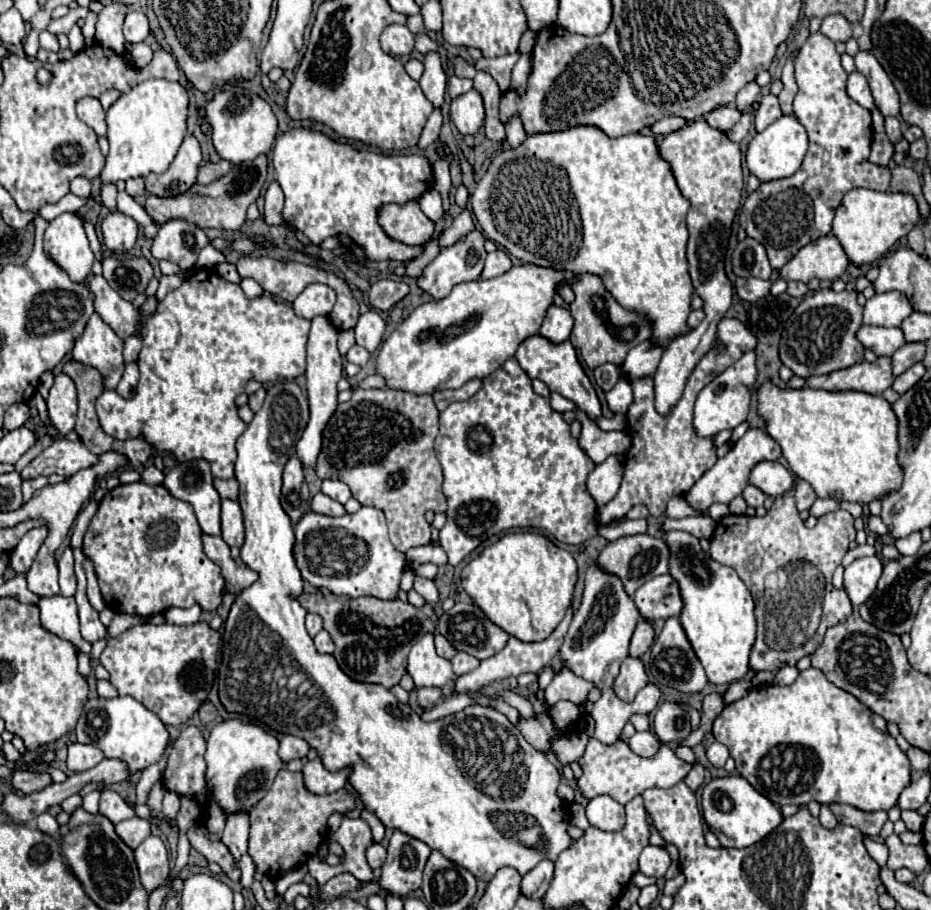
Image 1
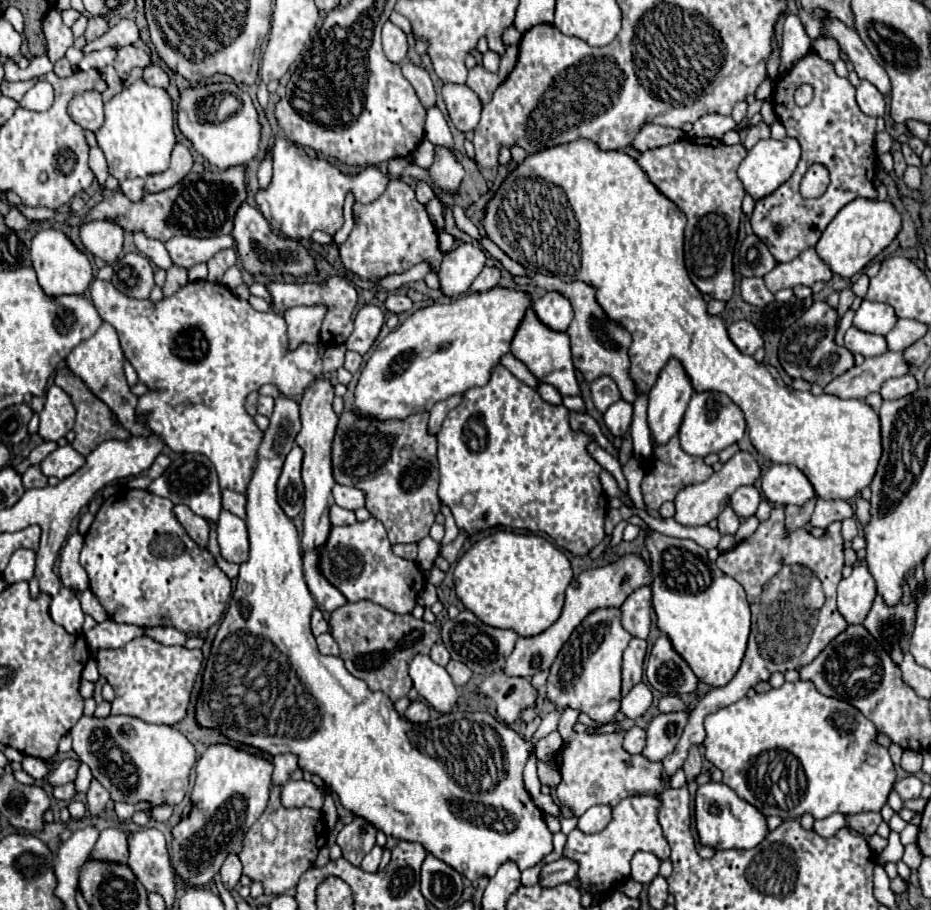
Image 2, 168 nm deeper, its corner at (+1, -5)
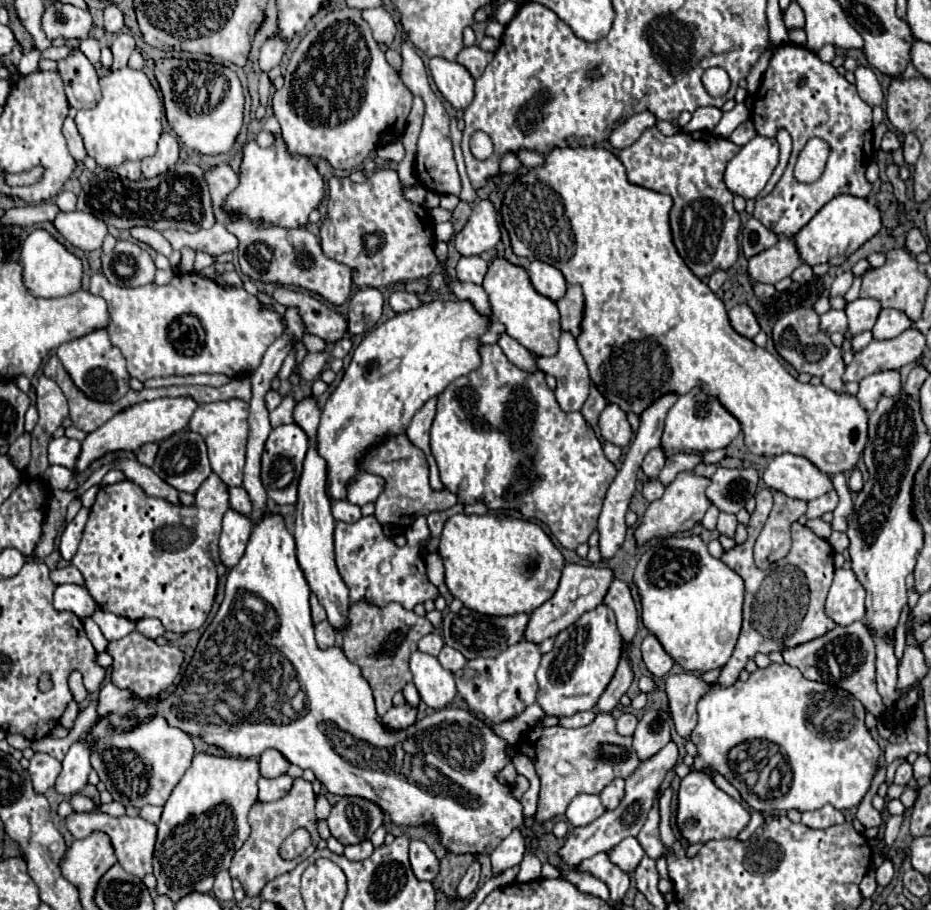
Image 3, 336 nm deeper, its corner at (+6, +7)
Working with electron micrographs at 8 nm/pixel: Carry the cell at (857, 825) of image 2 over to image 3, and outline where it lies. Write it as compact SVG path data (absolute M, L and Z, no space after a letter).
M879 768L879 772L875 774L875 778L873 778L873 784L871 784L871 788L869 788L869 792L865 794L865 798L861 800L861 804L859 804L859 808L857 808L857 820L865 826L865 828L871 828L871 826L879 826L881 824L881 812L877 812L875 808L873 808L873 804L871 804L871 800L873 800L873 796L877 794L877 788L879 788L879 784L881 782L885 782L885 768Z

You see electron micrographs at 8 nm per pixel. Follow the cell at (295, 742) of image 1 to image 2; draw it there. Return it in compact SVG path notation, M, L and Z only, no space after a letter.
M282 754L282 756L274 756L272 760L274 766L274 774L272 774L272 784L286 784L290 780L290 774L298 768L298 758L294 754Z

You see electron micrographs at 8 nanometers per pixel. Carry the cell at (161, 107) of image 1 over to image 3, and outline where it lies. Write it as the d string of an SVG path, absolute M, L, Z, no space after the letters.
M125 66L121 70L111 72L109 76L101 78L99 84L101 84L101 92L103 92L101 102L91 110L79 110L75 116L75 124L85 142L87 154L93 156L101 168L109 168L109 170L121 166L125 160L143 160L147 156L153 156L157 152L157 140L163 132L163 126L161 126L163 100L161 100L157 88L147 78L147 74L143 70L131 70Z

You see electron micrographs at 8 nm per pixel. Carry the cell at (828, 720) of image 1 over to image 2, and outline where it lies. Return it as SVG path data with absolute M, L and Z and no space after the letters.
M802 680L784 682L780 688L770 688L764 694L754 694L752 698L742 698L742 700L730 704L730 706L720 708L718 712L706 716L704 728L706 728L706 738L704 738L704 750L706 750L704 756L706 756L706 760L710 760L710 764L714 764L724 774L722 782L726 786L730 786L742 800L746 800L748 804L758 808L764 816L780 816L782 820L788 820L788 816L790 818L800 818L802 814L812 814L818 820L818 818L830 816L834 812L840 812L844 816L858 814L858 812L870 812L870 810L878 812L886 804L888 792L892 790L892 784L896 780L896 772L894 772L894 764L890 760L888 748L876 744L876 734L878 734L876 726L860 710L856 710L852 704L846 704L842 700L820 694L814 688L814 684L810 684L810 682L802 682Z

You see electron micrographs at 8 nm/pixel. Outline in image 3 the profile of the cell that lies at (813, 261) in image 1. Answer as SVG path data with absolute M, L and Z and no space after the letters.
M779 238L775 246L749 260L749 278L751 282L775 284L791 276L791 272L801 264L803 260L795 242L791 238Z

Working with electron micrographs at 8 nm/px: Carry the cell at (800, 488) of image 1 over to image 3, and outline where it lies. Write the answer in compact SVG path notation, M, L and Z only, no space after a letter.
M773 492L775 506L769 514L765 528L755 542L755 564L759 568L769 568L775 560L781 560L791 546L791 524L805 514L807 502L789 498L781 492Z

